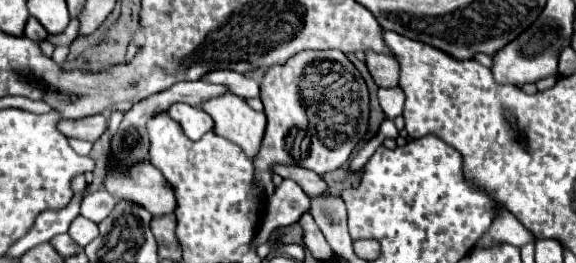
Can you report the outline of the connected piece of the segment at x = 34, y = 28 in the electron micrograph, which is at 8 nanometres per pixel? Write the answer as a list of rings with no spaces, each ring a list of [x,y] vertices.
[[[31,17],[31,19],[27,21],[27,25],[25,25],[25,37],[33,39],[33,41],[45,41],[45,39],[49,37],[49,33],[39,25],[37,19]]]

